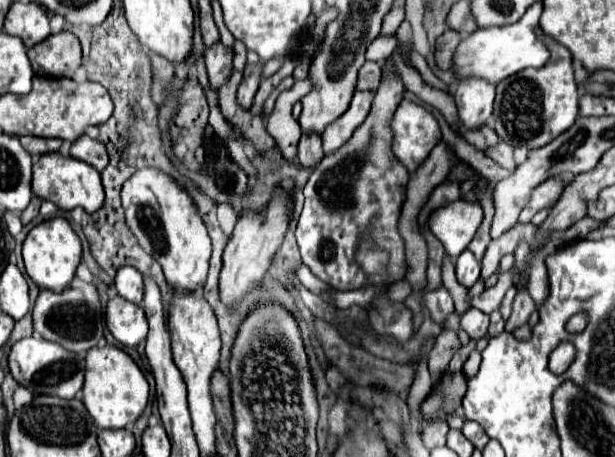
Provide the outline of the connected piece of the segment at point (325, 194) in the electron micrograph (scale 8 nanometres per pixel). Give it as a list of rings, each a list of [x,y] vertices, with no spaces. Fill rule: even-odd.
[[[385,58],[383,78],[369,116],[341,148],[323,156],[305,186],[305,206],[295,232],[301,260],[317,278],[335,290],[357,290],[369,284],[381,284],[379,276],[363,274],[355,262],[355,250],[363,234],[371,234],[375,244],[389,252],[389,274],[397,280],[403,276],[405,244],[397,232],[397,220],[409,172],[391,150],[391,118],[403,100],[403,92],[405,86],[393,60]]]

